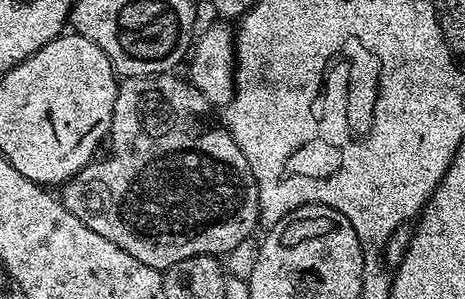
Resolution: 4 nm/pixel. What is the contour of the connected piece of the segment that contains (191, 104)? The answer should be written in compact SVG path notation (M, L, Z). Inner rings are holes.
M162 74L160 76L131 76L122 79L117 86L117 97L113 107L112 131L117 132L117 149L106 160L98 159L88 164L82 172L74 176L60 189L59 199L83 226L91 226L95 234L107 238L107 242L115 242L119 250L127 250L131 258L139 258L139 262L158 270L175 266L175 262L183 262L183 258L192 256L224 257L224 252L233 252L256 228L261 224L261 211L259 210L259 186L255 182L255 174L251 174L251 162L243 158L243 150L235 142L235 138L224 126L218 128L201 129L201 115L210 111L210 104L199 94L199 90L188 79L177 77L177 74Z

